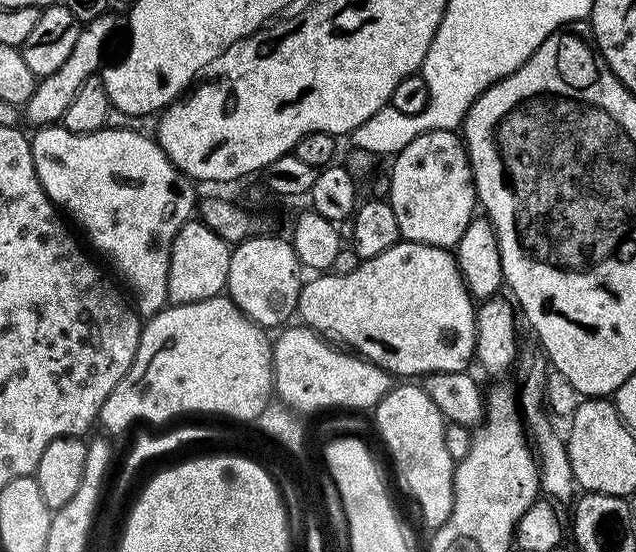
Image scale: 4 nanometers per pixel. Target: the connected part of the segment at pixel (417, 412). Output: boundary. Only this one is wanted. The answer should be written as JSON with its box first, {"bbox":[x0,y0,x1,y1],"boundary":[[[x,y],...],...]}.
{"bbox":[372,383,456,530],"boundary":[[[398,383],[374,406],[372,416],[383,443],[390,448],[390,457],[403,487],[410,492],[411,499],[422,512],[423,523],[430,525],[431,530],[439,529],[452,511],[456,464],[452,455],[448,455],[447,422],[441,411],[432,399],[428,399],[421,384]]]}

